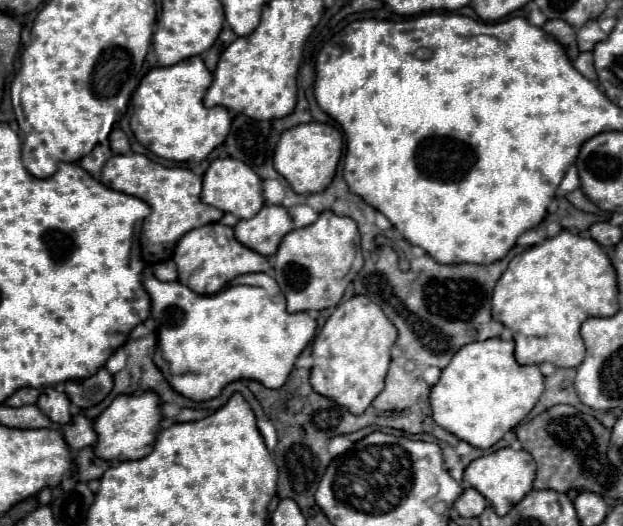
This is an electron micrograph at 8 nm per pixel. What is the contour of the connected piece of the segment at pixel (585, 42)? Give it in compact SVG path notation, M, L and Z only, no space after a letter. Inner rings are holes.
M589 20L583 28L577 30L577 42L579 42L581 52L591 52L595 48L595 44L605 38L607 38L607 34L599 28L597 20Z

